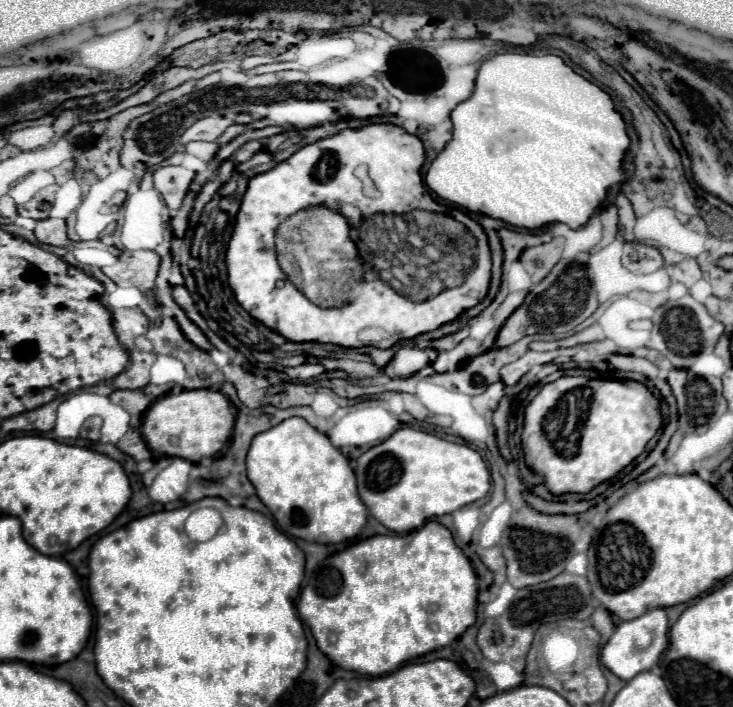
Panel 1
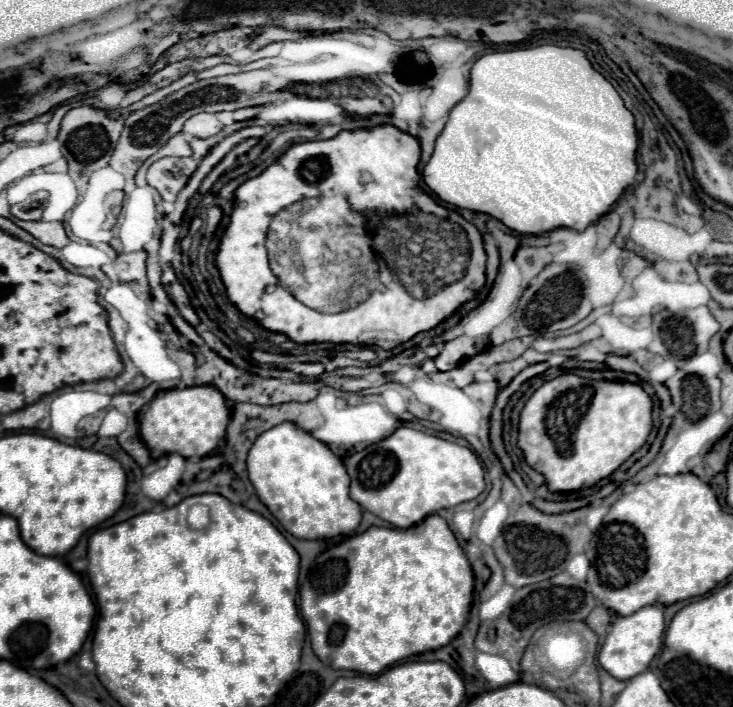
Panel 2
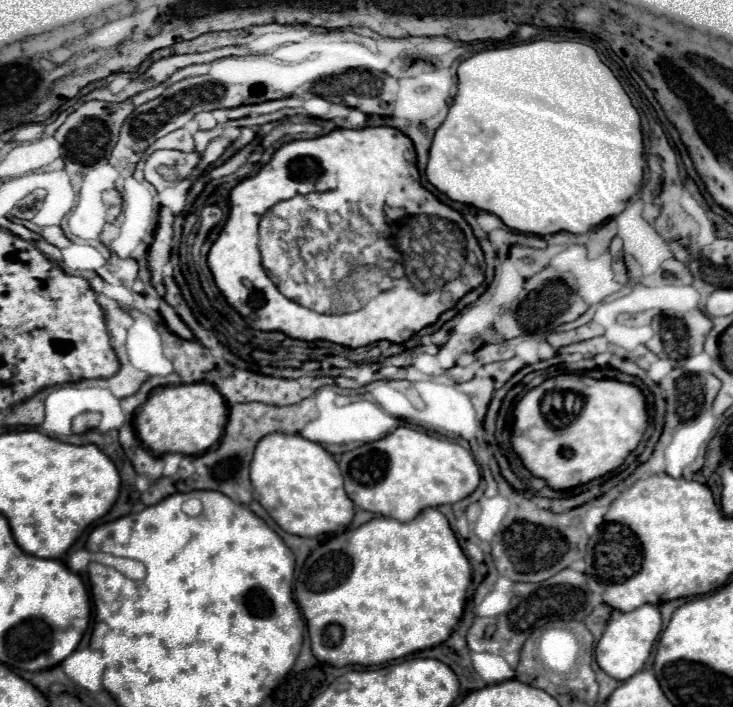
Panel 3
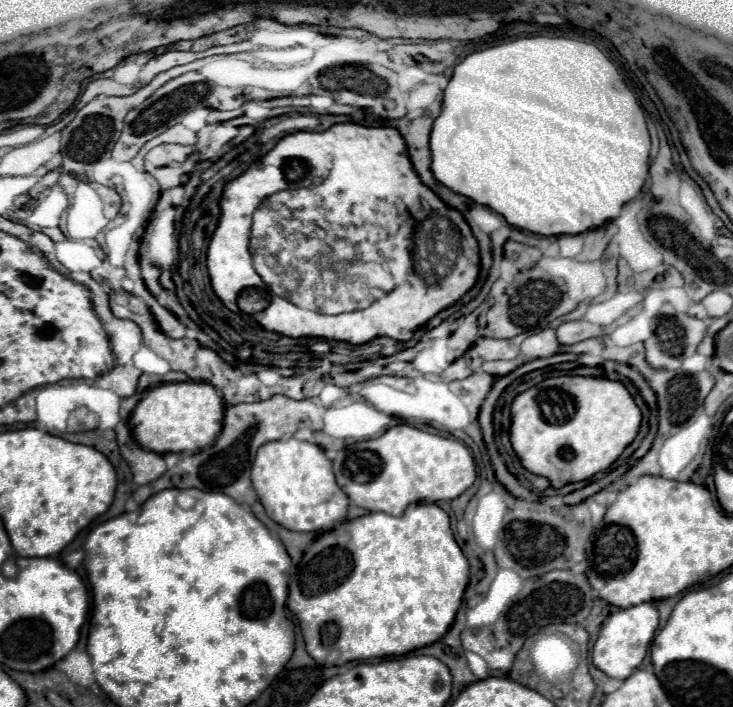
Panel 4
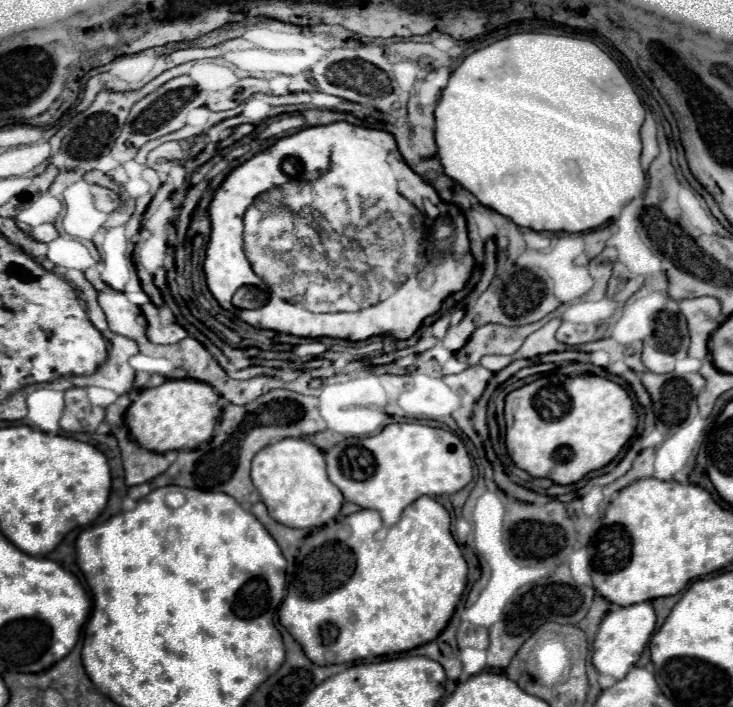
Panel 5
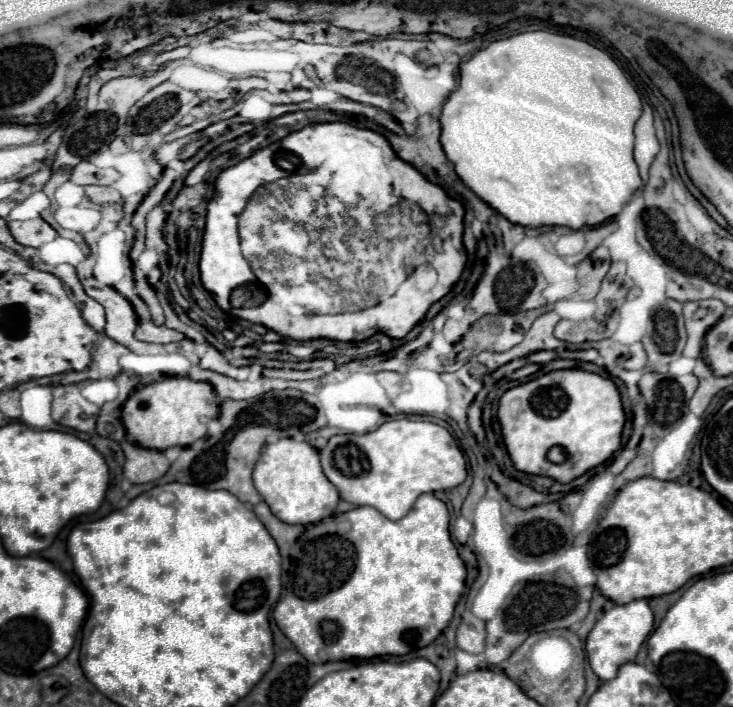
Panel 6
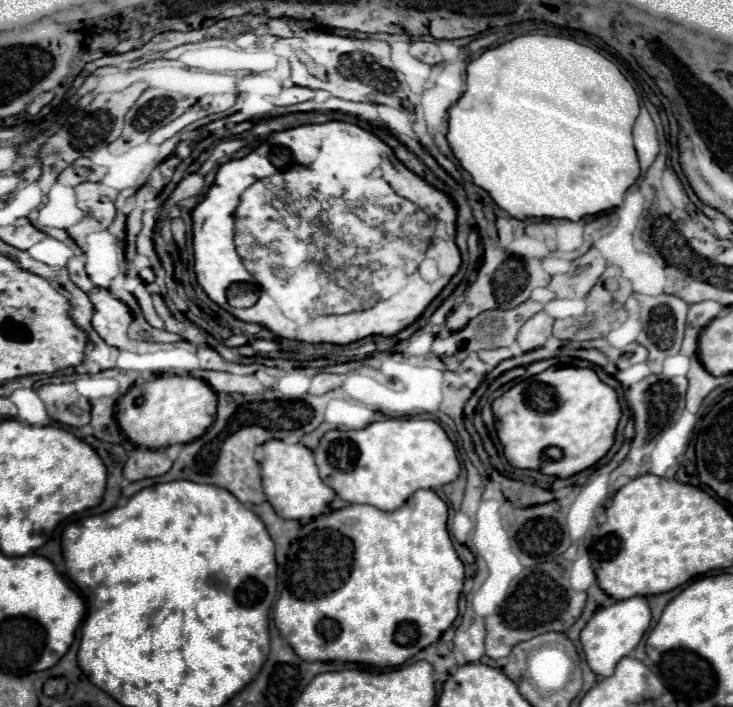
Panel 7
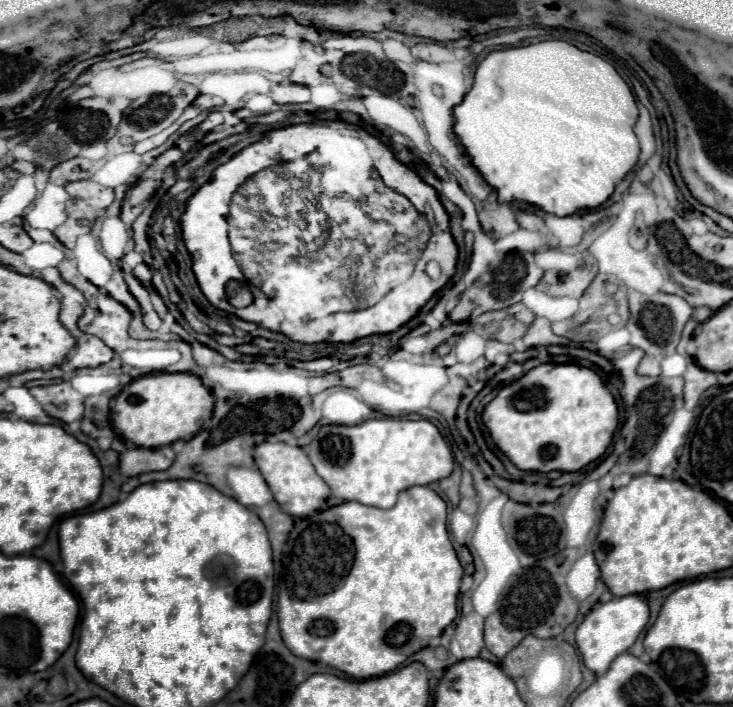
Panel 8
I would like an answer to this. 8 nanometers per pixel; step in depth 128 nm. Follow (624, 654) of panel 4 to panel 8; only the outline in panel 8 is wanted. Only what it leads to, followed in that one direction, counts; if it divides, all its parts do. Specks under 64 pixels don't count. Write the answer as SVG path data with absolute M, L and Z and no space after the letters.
M638 594L628 596L614 596L610 602L598 602L592 606L592 610L586 614L582 624L576 628L576 644L582 654L582 660L586 668L590 668L594 674L604 674L612 660L620 656L620 652L626 652L638 638L638 634L648 624L648 604Z

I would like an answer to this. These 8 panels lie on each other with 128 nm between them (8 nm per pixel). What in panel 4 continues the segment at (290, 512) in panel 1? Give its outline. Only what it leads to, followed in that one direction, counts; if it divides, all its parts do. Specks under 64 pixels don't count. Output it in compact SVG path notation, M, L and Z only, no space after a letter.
M288 438L286 442L278 440L260 446L252 464L252 486L266 514L288 530L324 532L346 518L348 496L340 492L332 476L332 462L316 444Z

